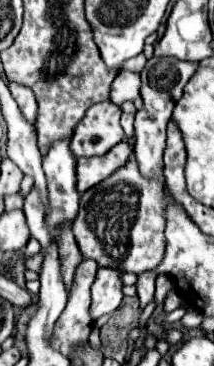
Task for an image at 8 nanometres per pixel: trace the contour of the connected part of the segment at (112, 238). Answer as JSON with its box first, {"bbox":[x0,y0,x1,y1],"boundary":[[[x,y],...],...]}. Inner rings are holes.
{"bbox":[73,158,165,274],"boundary":[[[131,158],[113,176],[109,176],[101,184],[97,184],[97,186],[89,188],[85,194],[81,194],[81,208],[73,222],[73,234],[75,234],[77,246],[83,254],[83,258],[95,260],[101,268],[113,268],[113,270],[121,270],[121,272],[139,274],[145,270],[153,270],[161,262],[163,252],[165,252],[165,238],[163,238],[165,202],[161,196],[163,196],[161,184],[155,180],[145,180],[137,170],[135,158]]]}

